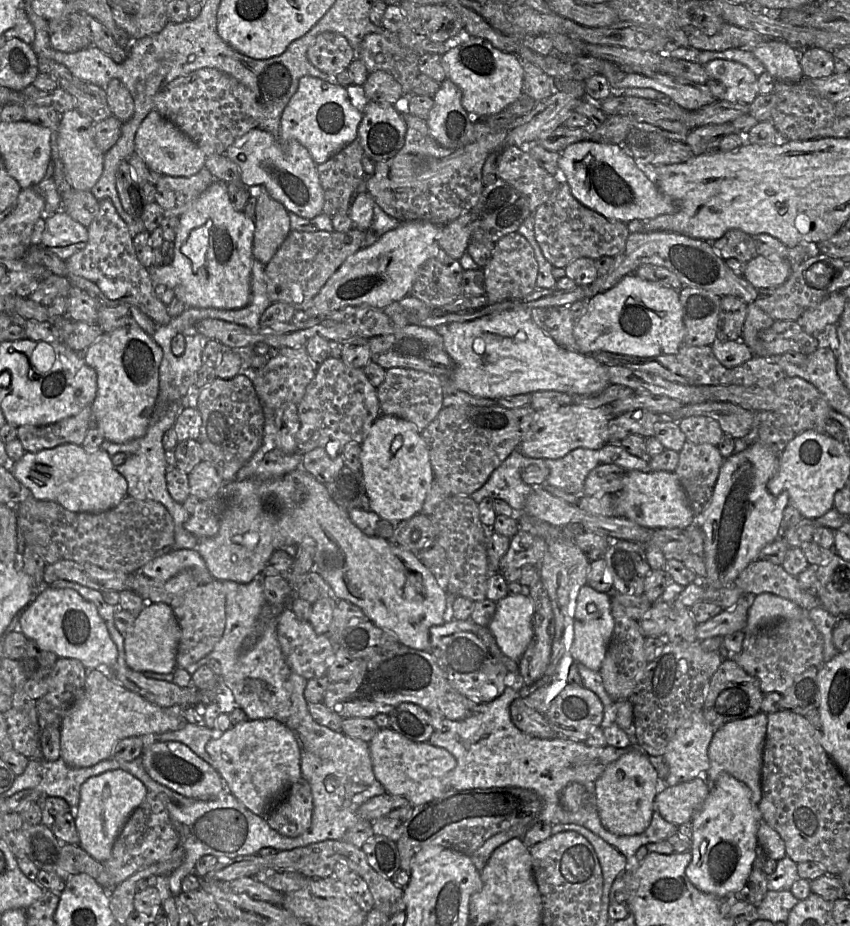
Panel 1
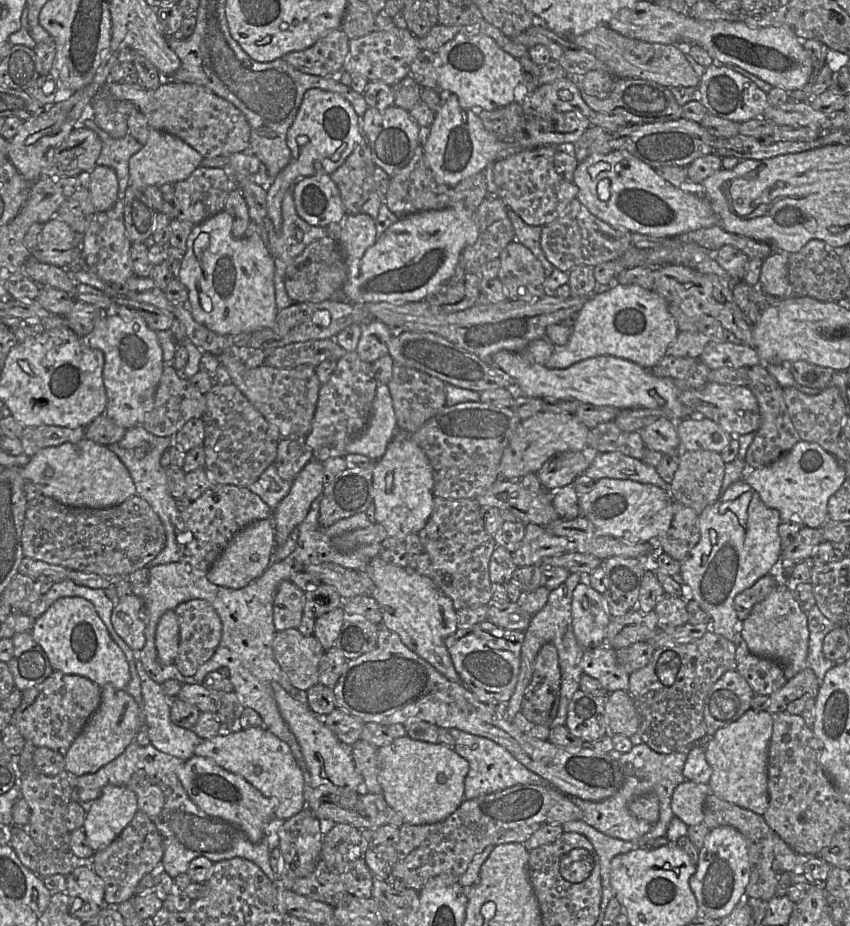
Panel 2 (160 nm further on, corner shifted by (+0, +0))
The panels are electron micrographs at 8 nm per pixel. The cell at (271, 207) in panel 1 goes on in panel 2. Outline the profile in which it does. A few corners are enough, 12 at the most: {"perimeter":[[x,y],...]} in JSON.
{"perimeter":[[305,92],[287,131],[290,162],[267,189],[267,217],[282,227],[286,191],[333,173],[362,139],[347,99]]}

